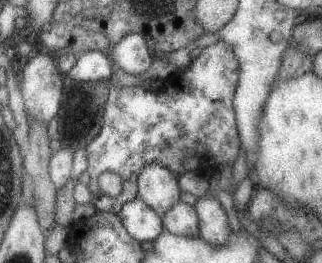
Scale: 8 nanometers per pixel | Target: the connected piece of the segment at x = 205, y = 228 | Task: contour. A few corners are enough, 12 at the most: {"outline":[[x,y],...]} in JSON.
{"outline":[[216,197],[193,204],[199,236],[213,246],[229,238],[229,222]]}

